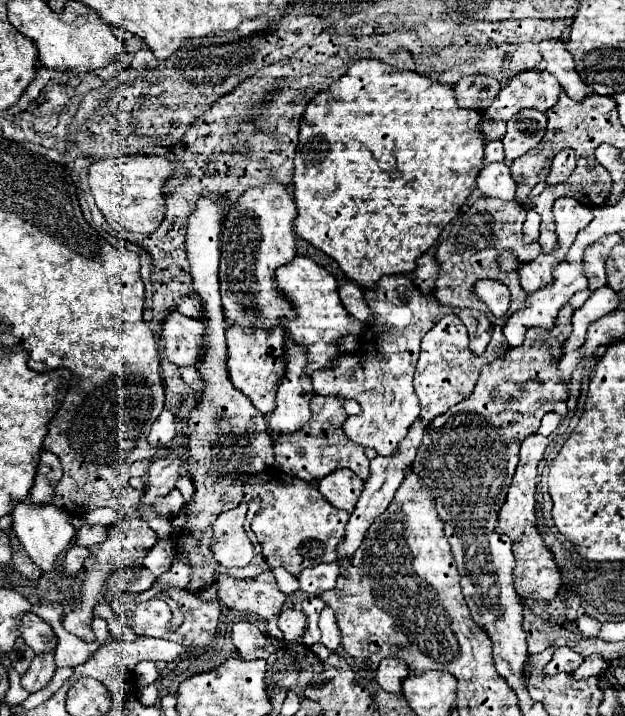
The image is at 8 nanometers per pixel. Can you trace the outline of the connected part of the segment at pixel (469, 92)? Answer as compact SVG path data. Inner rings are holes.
M467 76L455 84L455 96L461 108L485 110L499 92L499 82L491 76Z

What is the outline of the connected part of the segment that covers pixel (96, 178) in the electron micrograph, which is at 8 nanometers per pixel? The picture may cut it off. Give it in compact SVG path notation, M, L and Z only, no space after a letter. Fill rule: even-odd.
M125 155L117 158L97 158L89 166L89 188L103 212L105 220L115 230L151 234L159 228L165 216L163 184L173 174L173 168L163 156Z

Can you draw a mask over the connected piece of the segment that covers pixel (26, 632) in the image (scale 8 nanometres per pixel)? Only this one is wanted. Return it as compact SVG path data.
M25 612L21 618L21 638L35 650L41 652L41 648L45 648L45 644L49 644L49 640L57 640L51 626L39 618L35 612Z

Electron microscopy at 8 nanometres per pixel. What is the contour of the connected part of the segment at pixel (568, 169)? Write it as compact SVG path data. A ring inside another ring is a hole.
M571 148L561 150L551 162L551 168L549 168L549 174L547 174L547 184L555 186L559 182L565 182L571 176L571 172L575 170L575 162L577 162L575 152Z

